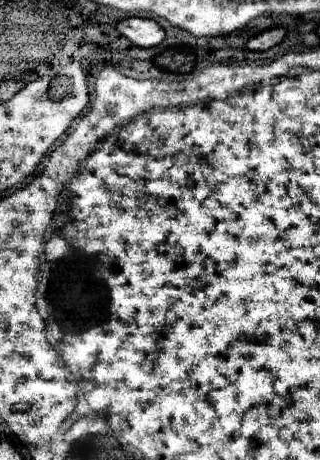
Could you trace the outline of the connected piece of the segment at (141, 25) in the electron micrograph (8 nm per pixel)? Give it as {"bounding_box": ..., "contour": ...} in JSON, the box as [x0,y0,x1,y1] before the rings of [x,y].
{"bounding_box":[118,17,164,47],"contour":[[[130,17],[118,23],[118,31],[138,47],[156,47],[164,41],[164,29],[154,19]]]}

